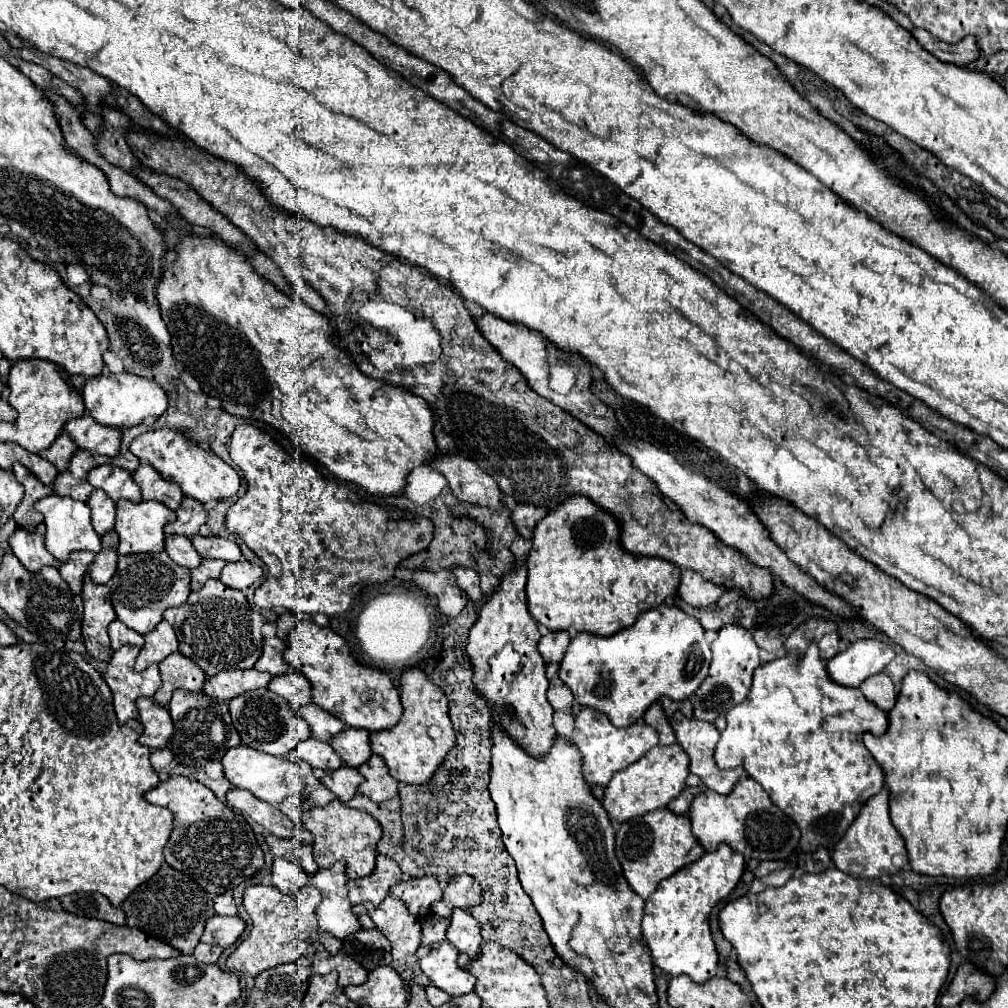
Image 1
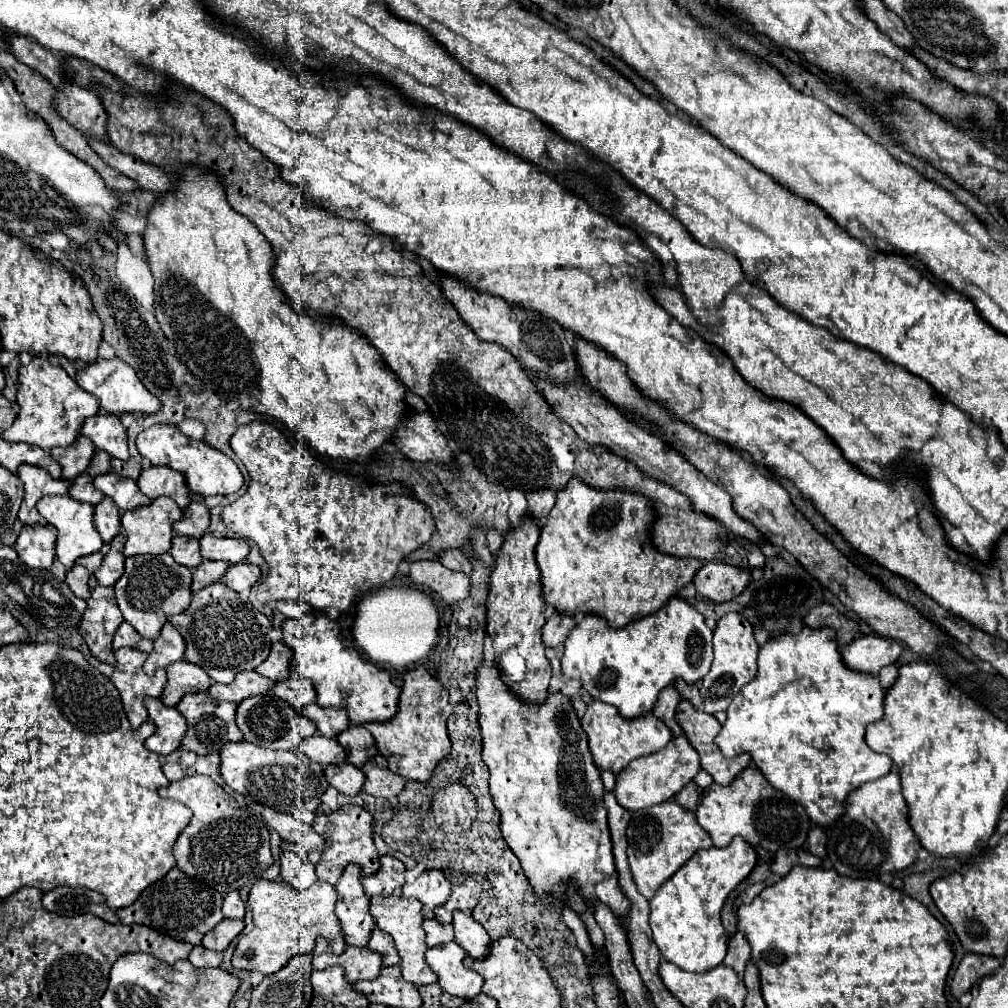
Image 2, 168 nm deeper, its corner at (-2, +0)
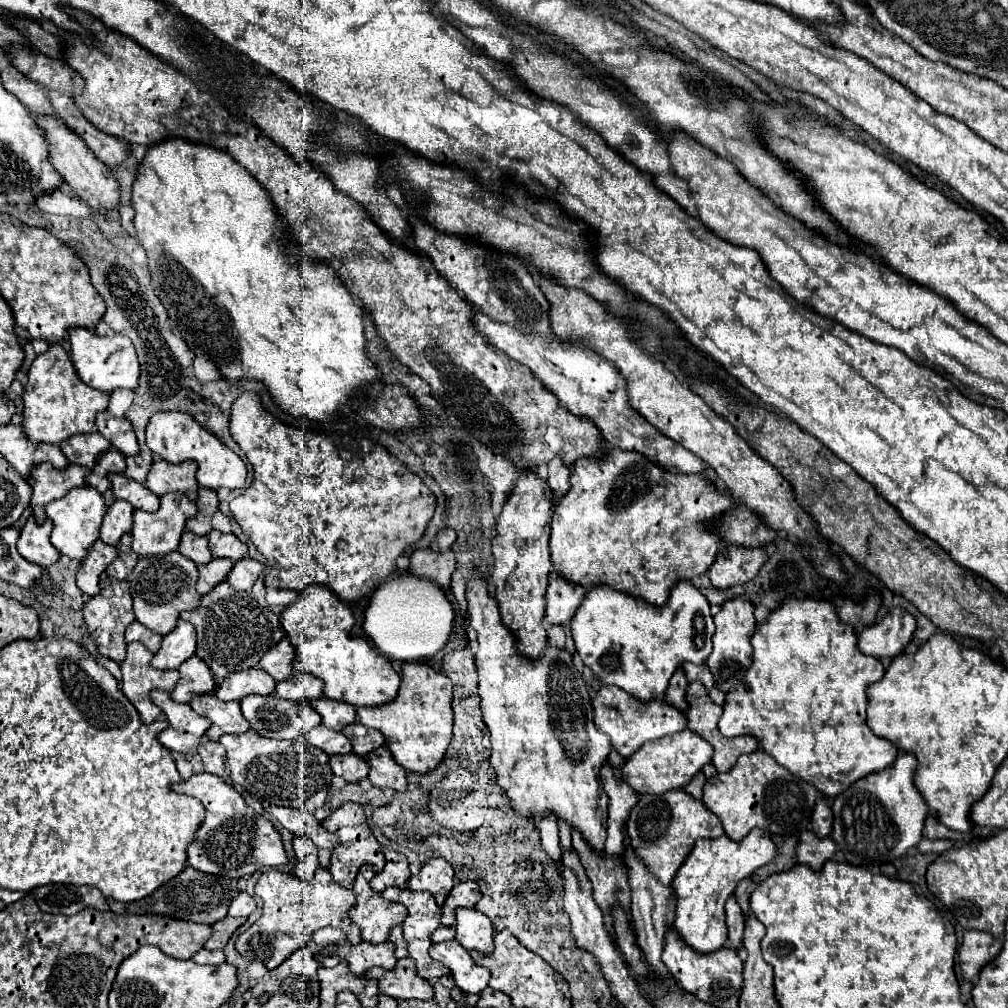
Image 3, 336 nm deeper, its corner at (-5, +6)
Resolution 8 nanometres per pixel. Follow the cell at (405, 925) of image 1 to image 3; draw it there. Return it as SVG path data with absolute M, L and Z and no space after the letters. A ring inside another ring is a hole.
M386 888L382 894L390 902L404 904L406 910L408 910L406 920L402 922L402 932L404 932L404 940L408 942L408 956L416 962L418 976L424 978L424 980L446 976L448 974L448 968L444 968L444 964L440 964L440 962L434 962L430 958L430 954L428 954L428 950L432 946L430 934L440 926L440 916L442 916L442 912L440 912L434 896L430 896L430 892L412 892L412 890L406 890L406 888ZM440 968L442 968L442 972L440 972Z

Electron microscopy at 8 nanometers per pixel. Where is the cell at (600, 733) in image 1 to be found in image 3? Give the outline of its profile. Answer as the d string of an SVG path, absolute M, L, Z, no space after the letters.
M614 686L600 688L596 698L592 700L592 708L594 708L594 724L596 724L596 728L610 736L612 748L622 758L632 756L648 740L670 736L670 734L676 734L678 730L686 728L686 718L684 718L684 714L680 710L668 706L666 702L658 702L658 700L642 704L642 702L634 700L634 696L622 692L620 688L614 688Z

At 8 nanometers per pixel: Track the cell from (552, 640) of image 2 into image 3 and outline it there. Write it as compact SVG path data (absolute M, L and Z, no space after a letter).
M550 572L550 586L546 592L546 616L544 620L552 626L568 622L578 606L582 604L586 590L576 584L566 584L566 580L558 580L558 574Z

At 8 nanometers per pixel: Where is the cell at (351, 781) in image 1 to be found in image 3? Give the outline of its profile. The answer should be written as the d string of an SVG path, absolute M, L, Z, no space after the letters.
M346 754L346 756L330 756L330 768L336 776L344 778L346 782L360 782L368 776L368 764L358 754Z

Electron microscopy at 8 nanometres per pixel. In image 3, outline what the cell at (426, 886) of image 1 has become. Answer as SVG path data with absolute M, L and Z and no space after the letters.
M444 858L428 860L418 874L408 880L410 890L426 890L436 898L436 904L442 906L446 896L454 886L454 868Z

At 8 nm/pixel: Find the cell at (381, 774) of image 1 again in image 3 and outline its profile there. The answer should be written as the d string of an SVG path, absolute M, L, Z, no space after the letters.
M380 746L378 750L370 752L370 756L366 756L368 764L370 764L370 782L380 788L392 788L392 790L406 790L406 770L402 766L398 766L390 754L390 750L386 746Z

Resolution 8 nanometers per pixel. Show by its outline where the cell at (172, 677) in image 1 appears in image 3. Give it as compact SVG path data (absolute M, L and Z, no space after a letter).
M192 656L190 660L186 660L178 668L178 672L180 672L180 680L178 680L176 688L170 692L172 700L190 702L194 696L210 694L216 688L214 674L198 656Z

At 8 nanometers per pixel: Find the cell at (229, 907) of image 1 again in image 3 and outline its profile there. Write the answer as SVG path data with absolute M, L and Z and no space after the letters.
M246 892L238 894L232 902L230 902L230 916L250 916L256 910L256 902L252 896L248 896Z

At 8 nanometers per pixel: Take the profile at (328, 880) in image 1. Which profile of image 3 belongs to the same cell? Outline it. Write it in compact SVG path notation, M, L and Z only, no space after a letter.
M364 864L358 870L352 888L356 894L356 906L350 910L350 920L360 926L362 940L380 944L388 940L388 930L406 918L406 908L398 902L386 902L382 894L374 892L368 884L372 876L374 870L370 864Z

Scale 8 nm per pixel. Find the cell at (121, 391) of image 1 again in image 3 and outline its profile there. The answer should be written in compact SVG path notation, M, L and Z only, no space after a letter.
M72 328L68 334L70 334L70 344L72 344L72 352L70 352L72 362L84 384L96 390L102 390L106 394L112 394L118 388L128 388L128 390L138 388L140 366L138 366L136 352L128 336L114 334L112 338L108 338L108 336L88 332L84 328Z

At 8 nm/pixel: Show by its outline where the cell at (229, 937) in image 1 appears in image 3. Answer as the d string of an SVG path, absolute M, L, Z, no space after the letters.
M226 916L224 920L212 924L212 936L206 940L204 948L208 950L216 950L216 948L224 948L230 940L230 936L234 934L234 930L238 926L242 926L246 922L246 918L232 918L232 916Z

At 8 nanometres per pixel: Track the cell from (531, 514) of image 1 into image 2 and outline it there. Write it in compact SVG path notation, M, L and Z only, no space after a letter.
M547 488L547 490L539 490L539 492L531 492L527 496L529 500L529 514L535 518L543 518L551 512L553 504L555 504L555 490Z

